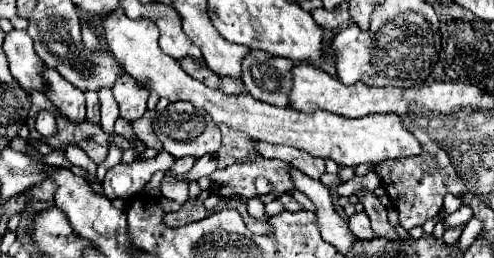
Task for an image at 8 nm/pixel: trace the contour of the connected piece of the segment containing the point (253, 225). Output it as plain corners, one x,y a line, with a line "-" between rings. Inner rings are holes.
245,212
245,218
247,218
247,228
251,232
255,232
255,234
271,234
273,232
273,228
267,222
259,222
259,220
251,218
247,212

